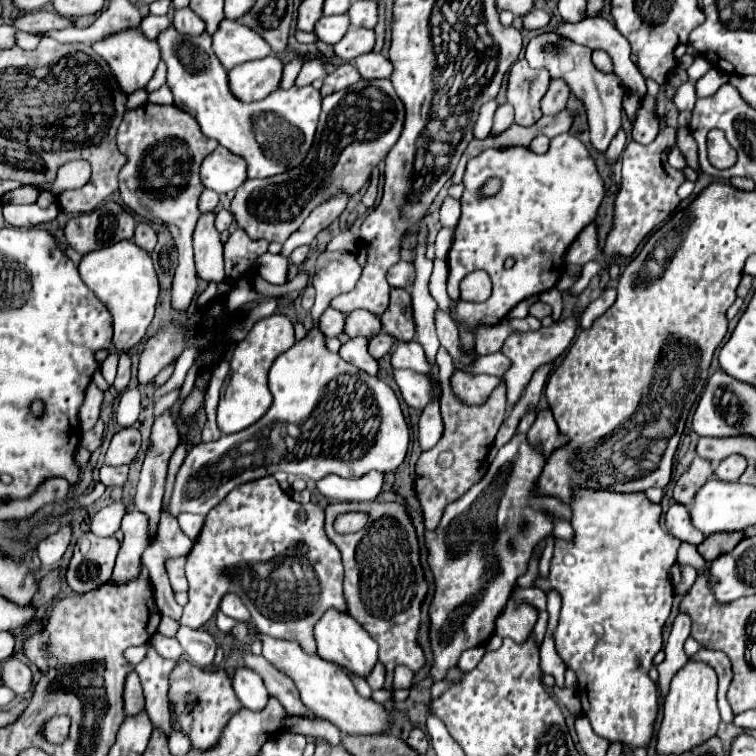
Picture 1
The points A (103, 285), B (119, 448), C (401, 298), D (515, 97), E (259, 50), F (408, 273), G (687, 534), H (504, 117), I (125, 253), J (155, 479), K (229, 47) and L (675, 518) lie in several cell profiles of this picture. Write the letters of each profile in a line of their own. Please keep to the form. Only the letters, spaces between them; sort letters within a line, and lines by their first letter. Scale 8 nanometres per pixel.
A I
B
C
D
E K
F
G L
H
J

